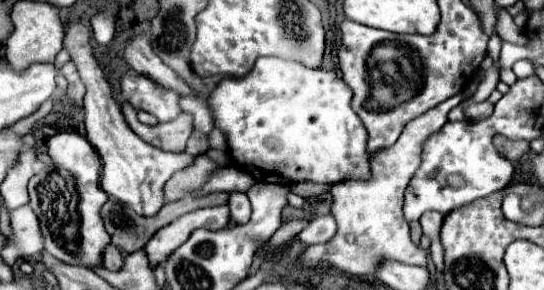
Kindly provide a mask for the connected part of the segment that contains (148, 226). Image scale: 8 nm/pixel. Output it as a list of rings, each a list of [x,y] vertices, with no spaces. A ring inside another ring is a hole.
[[[211,192],[211,194],[203,194],[203,196],[185,196],[185,198],[179,200],[179,202],[165,204],[165,206],[159,210],[159,214],[155,214],[155,216],[151,216],[151,218],[143,218],[143,216],[139,216],[137,212],[133,212],[129,206],[125,206],[125,204],[121,204],[121,202],[109,200],[109,202],[101,208],[101,218],[103,218],[105,230],[107,230],[109,236],[111,236],[111,242],[113,242],[117,248],[125,250],[125,252],[135,252],[137,248],[143,248],[159,228],[171,224],[171,222],[177,220],[179,216],[183,216],[183,214],[187,214],[187,212],[193,212],[193,210],[199,210],[199,208],[205,208],[205,206],[221,206],[221,204],[227,204],[227,202],[229,202],[229,192]]]

